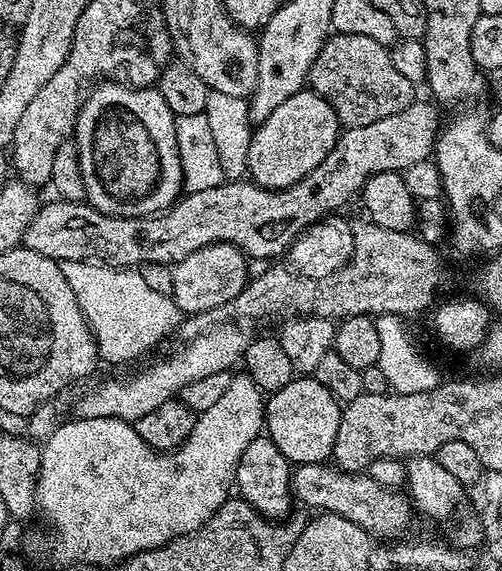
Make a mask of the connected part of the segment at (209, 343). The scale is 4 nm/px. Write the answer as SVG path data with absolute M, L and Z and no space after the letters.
M236 323L214 325L202 335L191 338L185 349L136 373L133 377L124 377L121 381L104 381L96 385L80 401L79 416L86 419L106 419L117 417L119 421L134 423L142 419L154 407L162 407L162 403L173 400L186 387L186 383L194 383L194 379L206 379L206 375L218 375L231 370L231 365L239 366L244 353L248 349L250 333L247 328Z

